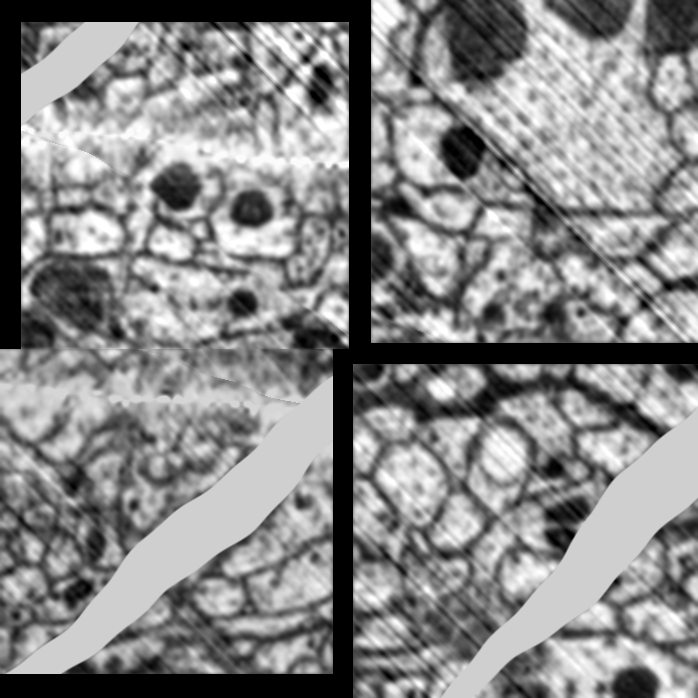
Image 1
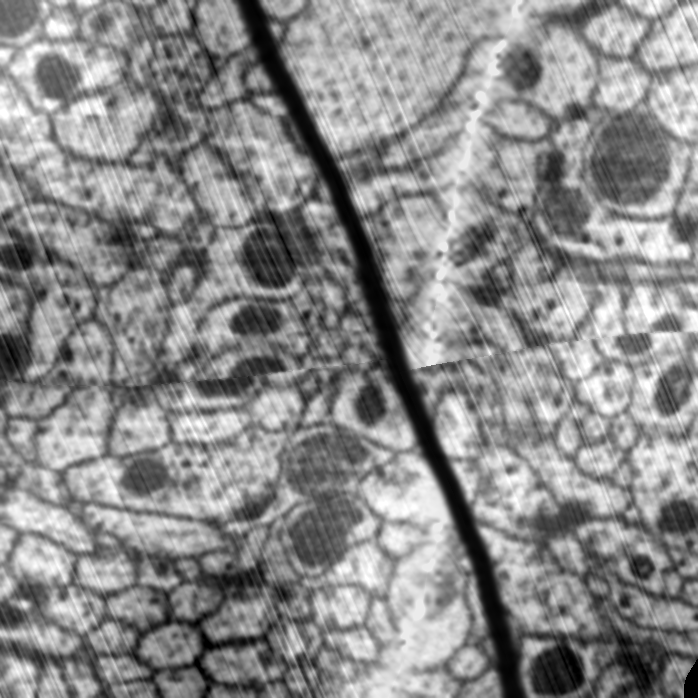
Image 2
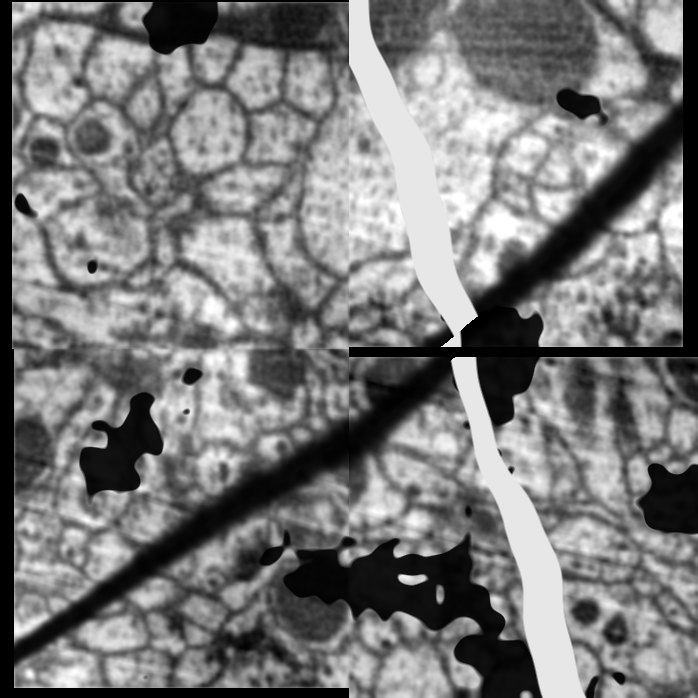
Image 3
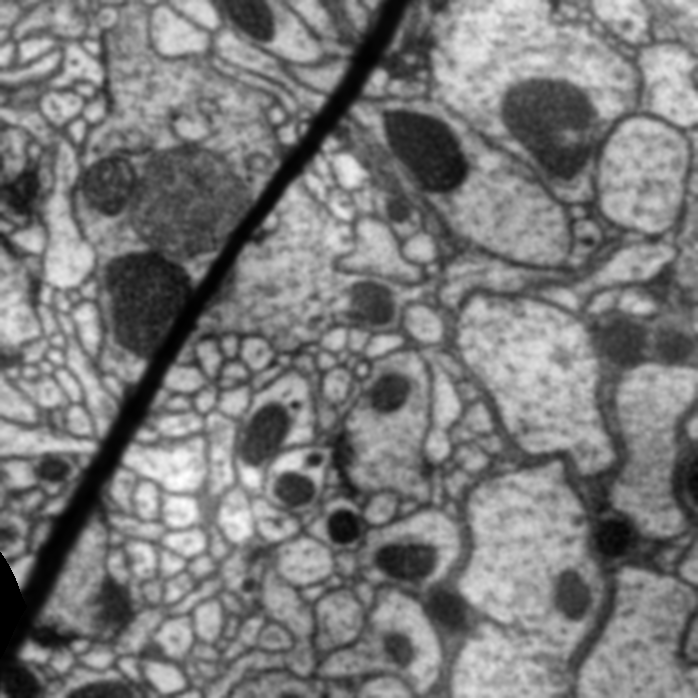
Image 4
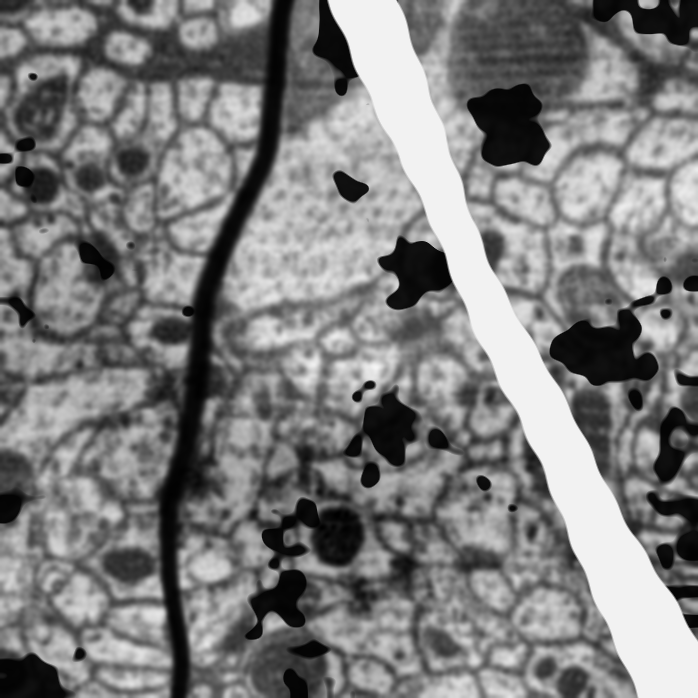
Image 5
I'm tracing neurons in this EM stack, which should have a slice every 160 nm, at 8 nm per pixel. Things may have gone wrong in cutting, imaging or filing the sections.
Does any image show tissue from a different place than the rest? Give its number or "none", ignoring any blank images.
4

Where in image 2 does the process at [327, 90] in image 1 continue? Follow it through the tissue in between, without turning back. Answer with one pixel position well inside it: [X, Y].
[62, 299]

